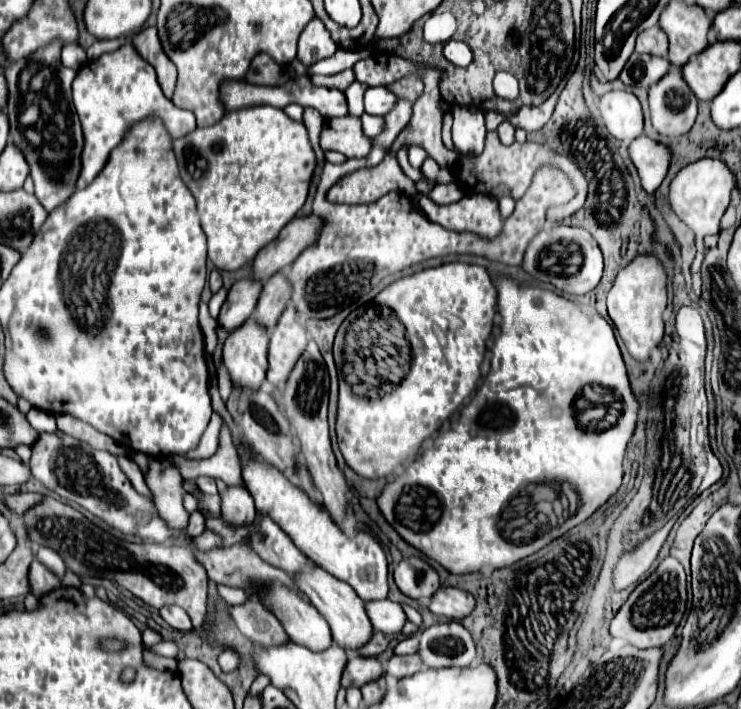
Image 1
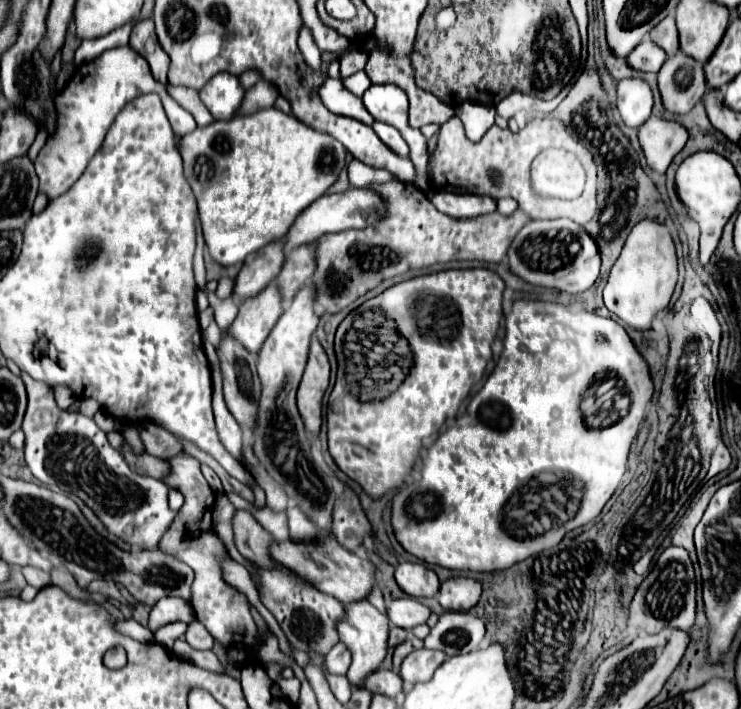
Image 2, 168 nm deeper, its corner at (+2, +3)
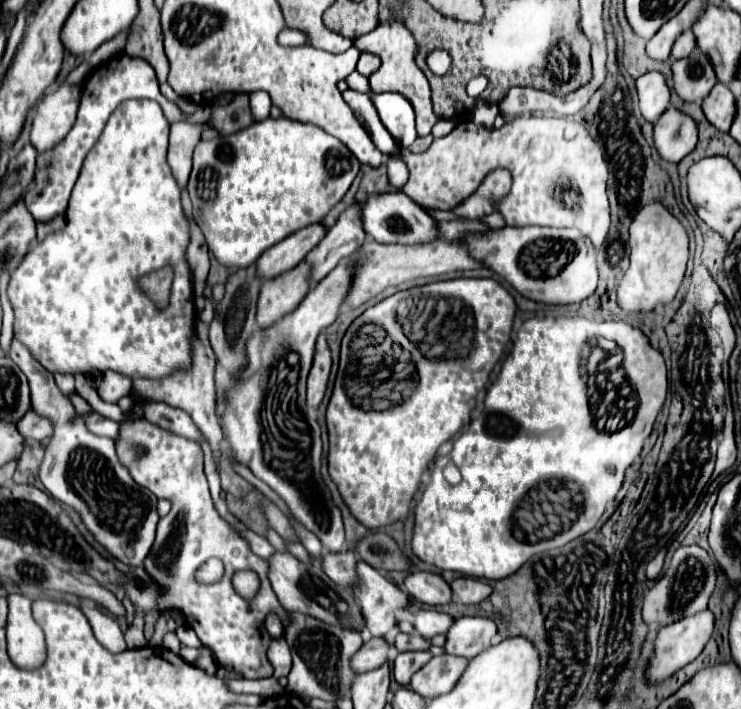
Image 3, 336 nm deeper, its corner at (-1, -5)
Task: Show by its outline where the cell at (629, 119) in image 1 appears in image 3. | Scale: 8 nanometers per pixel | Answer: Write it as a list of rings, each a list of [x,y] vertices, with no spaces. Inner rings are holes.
[[[648,72],[636,80],[638,108],[644,120],[654,124],[666,110],[670,100],[670,90],[658,72]]]

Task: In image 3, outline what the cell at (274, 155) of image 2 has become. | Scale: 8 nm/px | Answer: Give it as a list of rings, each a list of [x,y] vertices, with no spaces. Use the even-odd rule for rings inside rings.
[[[280,116],[276,120],[266,118],[254,122],[228,136],[220,134],[214,140],[200,140],[194,150],[188,192],[198,226],[216,260],[228,268],[248,268],[272,244],[278,244],[300,228],[318,224],[330,208],[342,200],[358,170],[360,162],[338,138],[318,126]]]

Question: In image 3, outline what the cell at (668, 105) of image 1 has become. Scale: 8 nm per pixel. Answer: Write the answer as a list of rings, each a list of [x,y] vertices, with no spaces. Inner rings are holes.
[[[694,48],[688,58],[672,62],[674,90],[684,102],[700,104],[716,84],[716,74],[708,64],[708,58]]]

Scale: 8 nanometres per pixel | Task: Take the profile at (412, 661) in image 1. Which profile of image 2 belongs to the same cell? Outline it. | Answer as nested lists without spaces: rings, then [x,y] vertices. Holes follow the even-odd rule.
[[[427,648],[415,650],[415,652],[411,652],[411,654],[403,660],[401,670],[399,670],[399,676],[403,678],[403,682],[405,682],[407,686],[413,686],[413,684],[431,680],[431,678],[433,678],[433,672],[435,672],[445,660],[447,660],[445,652],[427,650]]]

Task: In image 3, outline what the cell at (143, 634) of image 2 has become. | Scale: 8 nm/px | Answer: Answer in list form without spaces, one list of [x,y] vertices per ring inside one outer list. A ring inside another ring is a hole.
[[[80,604],[80,610],[84,612],[84,616],[88,618],[92,630],[94,630],[94,636],[96,640],[108,648],[110,652],[124,652],[128,646],[126,646],[126,640],[124,640],[124,632],[120,628],[120,624],[104,614],[102,610],[98,608],[92,608],[92,606],[86,606],[86,604]]]

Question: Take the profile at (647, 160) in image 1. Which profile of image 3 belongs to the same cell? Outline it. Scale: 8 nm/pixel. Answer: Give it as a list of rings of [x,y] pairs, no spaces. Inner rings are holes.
[[[668,108],[654,124],[654,146],[666,162],[680,162],[694,150],[696,140],[698,130],[694,120],[674,108]]]

